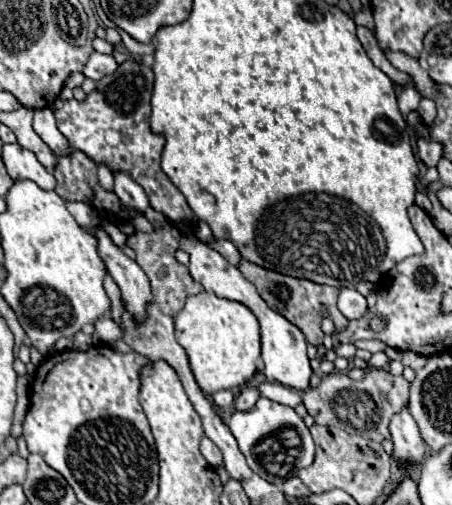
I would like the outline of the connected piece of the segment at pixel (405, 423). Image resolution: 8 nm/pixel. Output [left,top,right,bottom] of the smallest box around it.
[391,408,425,464]

